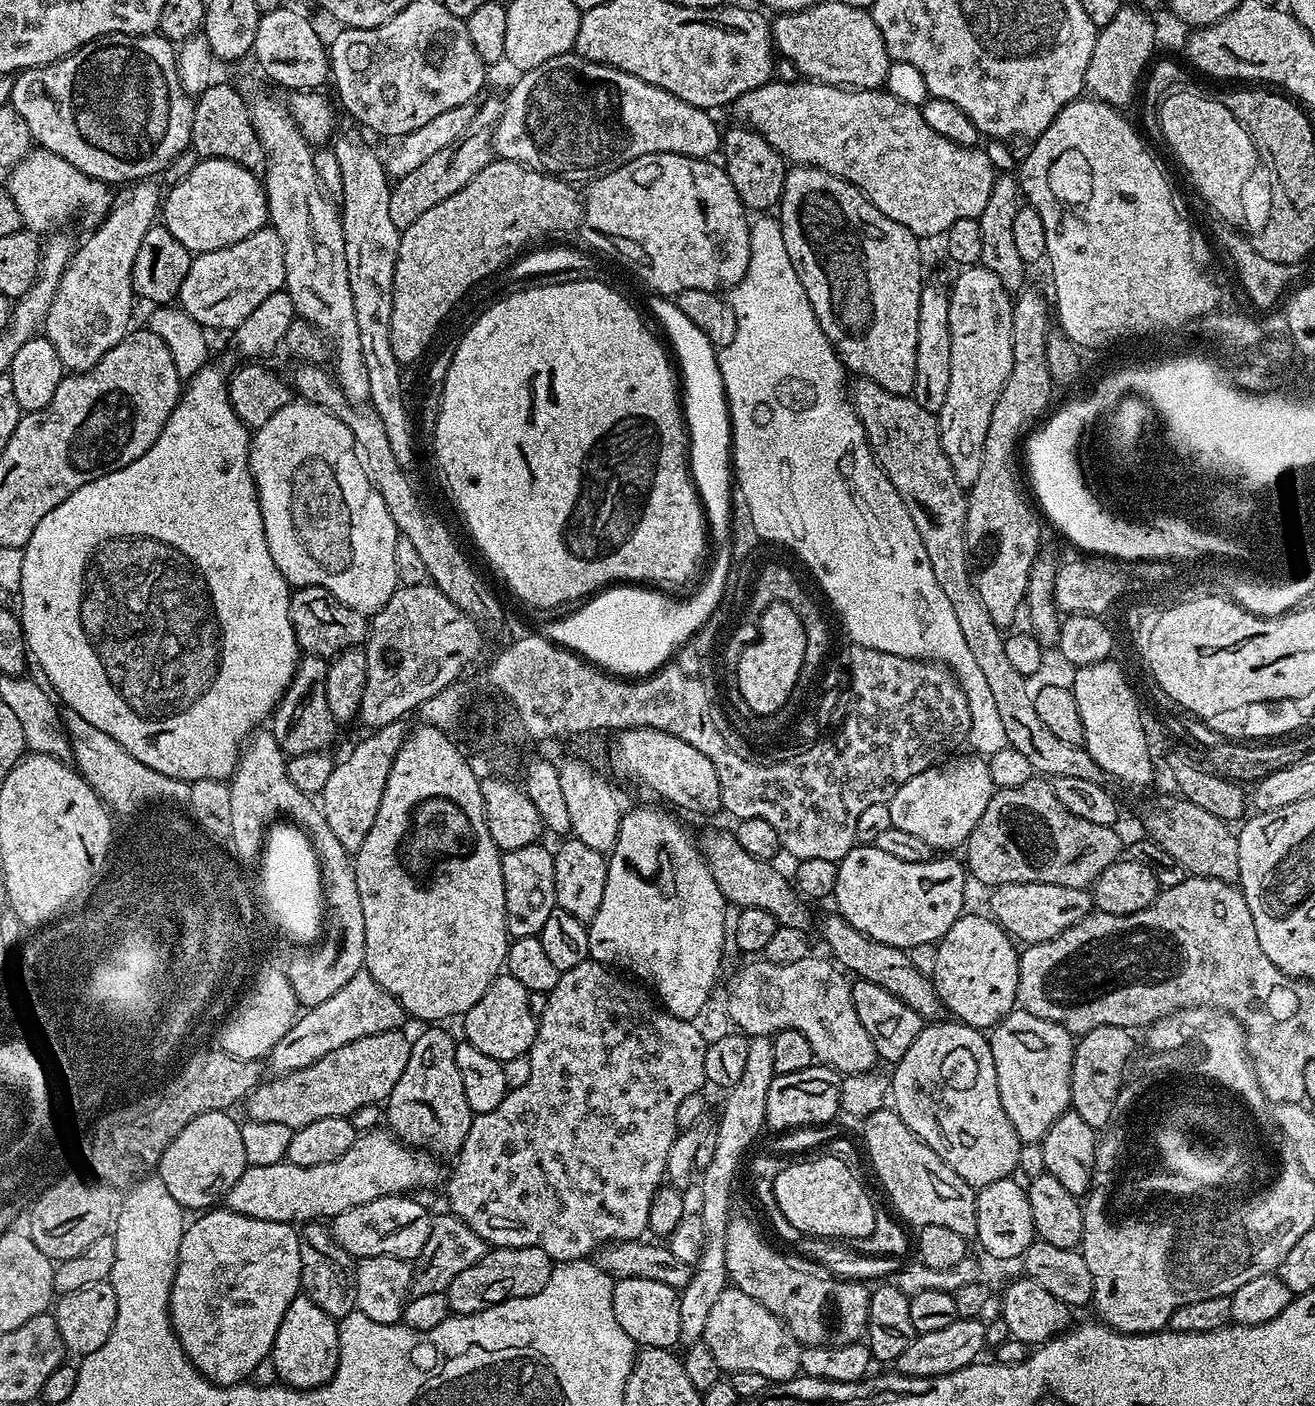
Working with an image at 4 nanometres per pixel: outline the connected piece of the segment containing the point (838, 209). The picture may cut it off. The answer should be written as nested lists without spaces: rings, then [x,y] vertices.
[[[789,167],[778,219],[798,282],[802,282],[802,290],[806,290],[806,298],[810,298],[810,306],[841,365],[849,373],[856,372],[852,374],[857,377],[878,382],[890,394],[911,396],[914,362],[918,362],[920,290],[926,280],[920,269],[921,241],[902,222],[886,218],[853,184],[821,168]]]

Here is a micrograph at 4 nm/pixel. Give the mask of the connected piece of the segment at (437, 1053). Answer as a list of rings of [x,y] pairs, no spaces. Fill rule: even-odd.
[[[428,1026],[420,1037],[412,1040],[410,1062],[402,1070],[402,1078],[386,1101],[386,1124],[393,1136],[405,1144],[429,1153],[459,1152],[474,1113],[462,1090],[462,1074],[456,1061],[457,1041],[444,1026]],[[429,1148],[429,1149],[428,1149]],[[436,1151],[436,1152],[435,1152]]]

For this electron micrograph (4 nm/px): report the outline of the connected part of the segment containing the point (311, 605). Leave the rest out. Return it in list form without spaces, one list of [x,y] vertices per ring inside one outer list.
[[[296,588],[291,593],[292,601],[288,607],[290,622],[294,626],[296,642],[310,656],[331,658],[339,652],[360,648],[368,639],[370,620],[367,615],[334,598],[324,588]]]

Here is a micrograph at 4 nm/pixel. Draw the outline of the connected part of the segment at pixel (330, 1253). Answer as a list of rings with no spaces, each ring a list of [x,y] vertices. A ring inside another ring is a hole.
[[[308,1222],[300,1232],[300,1287],[303,1295],[309,1296],[319,1308],[326,1310],[338,1322],[353,1312],[356,1306],[356,1290],[354,1287],[354,1260],[342,1246],[334,1242],[334,1238],[323,1223]]]

